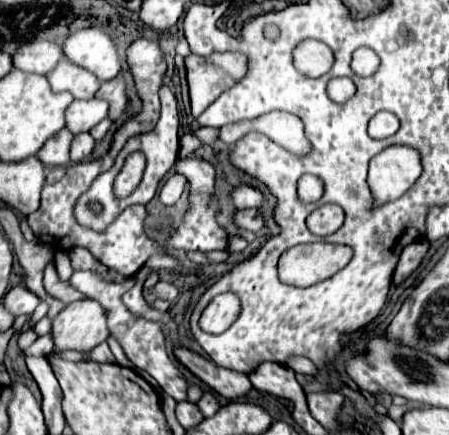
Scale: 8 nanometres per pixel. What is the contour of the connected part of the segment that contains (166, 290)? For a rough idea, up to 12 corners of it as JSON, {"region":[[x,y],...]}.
{"region":[[159,283],[157,295],[175,301],[179,289],[171,283]]}

